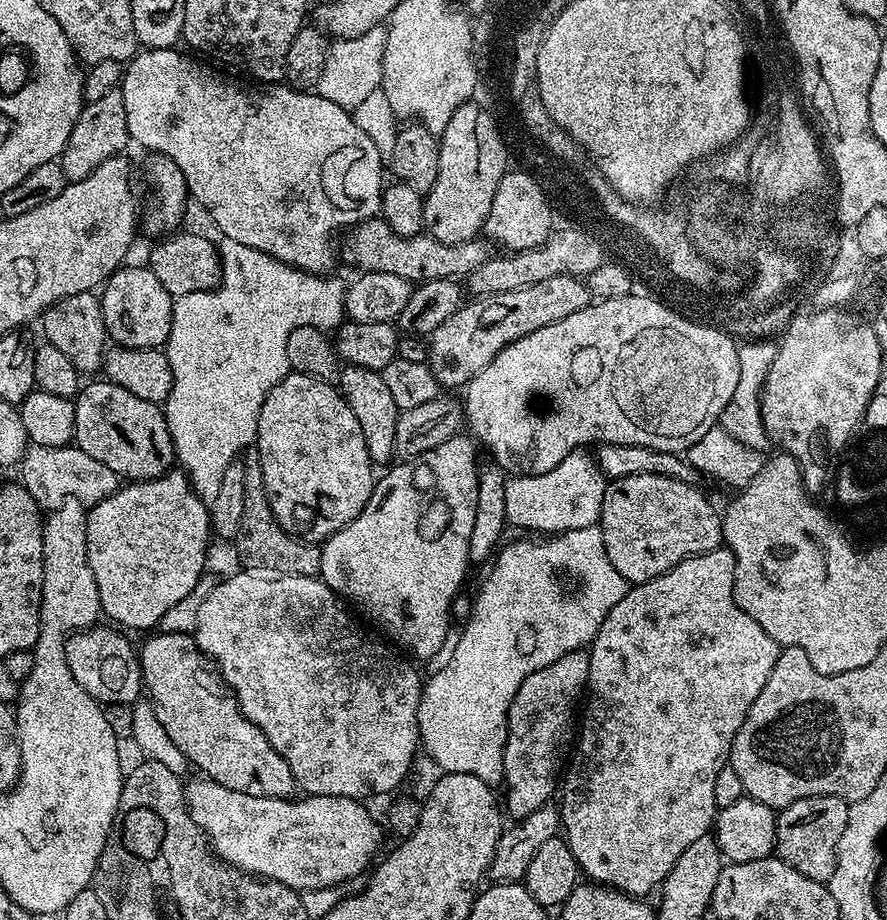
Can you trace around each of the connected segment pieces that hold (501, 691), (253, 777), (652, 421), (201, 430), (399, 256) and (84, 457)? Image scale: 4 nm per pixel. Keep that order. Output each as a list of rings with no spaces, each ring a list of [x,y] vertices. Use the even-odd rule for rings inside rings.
[[[593,526],[582,530],[570,530],[559,534],[552,534],[547,537],[546,542],[530,542],[522,540],[508,545],[497,553],[490,574],[483,582],[477,596],[474,596],[473,610],[471,616],[465,621],[465,630],[446,664],[429,681],[425,681],[421,689],[420,704],[418,708],[418,724],[421,747],[434,758],[435,762],[441,767],[440,770],[450,773],[472,774],[480,778],[493,788],[501,785],[504,778],[504,754],[506,738],[508,737],[508,714],[511,702],[514,700],[518,688],[535,670],[540,670],[544,666],[550,666],[558,658],[566,653],[575,652],[591,645],[592,639],[598,634],[602,622],[606,622],[606,614],[622,602],[622,598],[630,587],[628,580],[614,570],[610,563],[610,554],[606,554],[606,542],[604,535],[601,534],[599,527]]]
[[[157,631],[155,634],[152,634],[152,635],[157,634],[157,636],[150,637],[149,640],[146,641],[144,645],[142,645],[142,646],[139,645],[138,655],[140,657],[140,675],[142,677],[143,687],[146,689],[147,699],[150,701],[152,709],[155,710],[155,712],[156,712],[156,717],[158,718],[158,722],[162,722],[162,730],[166,730],[166,734],[170,734],[170,742],[174,742],[174,746],[178,746],[178,750],[182,750],[182,754],[188,760],[189,765],[191,765],[191,767],[193,769],[197,768],[197,770],[200,771],[197,773],[203,774],[209,780],[213,780],[214,782],[218,782],[219,784],[221,784],[222,786],[226,786],[230,790],[234,790],[235,792],[241,792],[242,794],[246,794],[247,796],[265,796],[266,798],[270,798],[271,800],[289,799],[289,797],[291,797],[293,795],[292,791],[294,791],[294,790],[297,791],[297,788],[298,788],[298,785],[296,783],[296,779],[294,778],[294,774],[290,770],[290,766],[288,765],[287,762],[285,762],[282,759],[282,757],[280,757],[276,753],[276,751],[274,750],[274,746],[270,746],[270,742],[266,738],[266,734],[262,734],[262,730],[259,728],[259,726],[255,722],[253,722],[253,720],[248,719],[245,709],[242,707],[241,701],[238,699],[236,693],[233,692],[232,689],[229,688],[227,684],[225,684],[224,677],[220,675],[217,665],[215,663],[213,663],[213,661],[209,660],[208,655],[205,654],[204,651],[202,651],[202,649],[200,649],[200,647],[198,647],[198,645],[196,645],[195,635],[188,633],[188,636],[187,636],[187,634],[184,632],[160,632],[160,633],[159,632],[160,631]]]
[[[629,294],[622,298],[589,302],[582,310],[562,318],[562,322],[542,326],[542,330],[534,330],[534,334],[526,334],[526,338],[518,338],[513,344],[507,344],[494,358],[494,362],[490,362],[490,366],[486,366],[486,370],[478,373],[466,386],[468,401],[465,399],[462,405],[467,430],[469,428],[474,435],[481,436],[501,456],[499,459],[505,465],[520,460],[518,472],[521,476],[546,474],[546,470],[554,470],[554,466],[558,466],[558,462],[565,460],[571,452],[583,449],[583,444],[625,444],[646,446],[663,452],[687,453],[688,448],[694,446],[702,434],[706,434],[706,430],[719,425],[720,415],[737,389],[738,344],[723,327],[711,328],[708,324],[695,324],[694,321],[679,316],[674,309],[667,308],[662,301],[651,300],[648,296],[651,295]]]
[[[221,239],[218,247],[222,269],[220,286],[211,292],[177,296],[172,305],[172,325],[166,345],[172,389],[162,405],[179,467],[186,473],[198,498],[209,506],[218,495],[226,466],[234,463],[249,446],[255,445],[258,414],[262,402],[266,402],[266,394],[270,394],[290,371],[286,338],[290,338],[298,326],[335,330],[346,320],[345,281],[335,280],[332,274],[303,272],[293,264],[284,264],[270,254],[262,254],[262,250],[242,246],[242,242]]]
[[[383,218],[361,220],[347,229],[343,236],[344,245],[341,248],[339,245],[338,256],[350,267],[358,268],[356,270],[361,273],[382,271],[386,274],[398,274],[411,282],[467,278],[471,272],[478,270],[478,266],[482,266],[482,262],[490,258],[489,245],[483,239],[447,244],[438,242],[427,234],[399,236],[394,234],[394,230],[390,230]]]
[[[32,444],[24,453],[18,471],[24,488],[44,510],[62,506],[66,499],[78,500],[85,506],[91,506],[114,494],[122,484],[121,477],[116,476],[114,470],[110,470],[110,466],[90,458],[90,454],[75,446],[55,448]]]

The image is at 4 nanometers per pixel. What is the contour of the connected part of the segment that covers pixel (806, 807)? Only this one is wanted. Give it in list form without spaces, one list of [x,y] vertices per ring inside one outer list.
[[[811,796],[779,809],[776,817],[775,855],[794,866],[798,874],[827,882],[836,869],[836,857],[840,855],[842,830],[846,830],[849,807],[849,801],[842,798]]]

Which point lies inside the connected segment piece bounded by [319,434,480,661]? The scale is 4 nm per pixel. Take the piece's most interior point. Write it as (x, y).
(402, 562)

